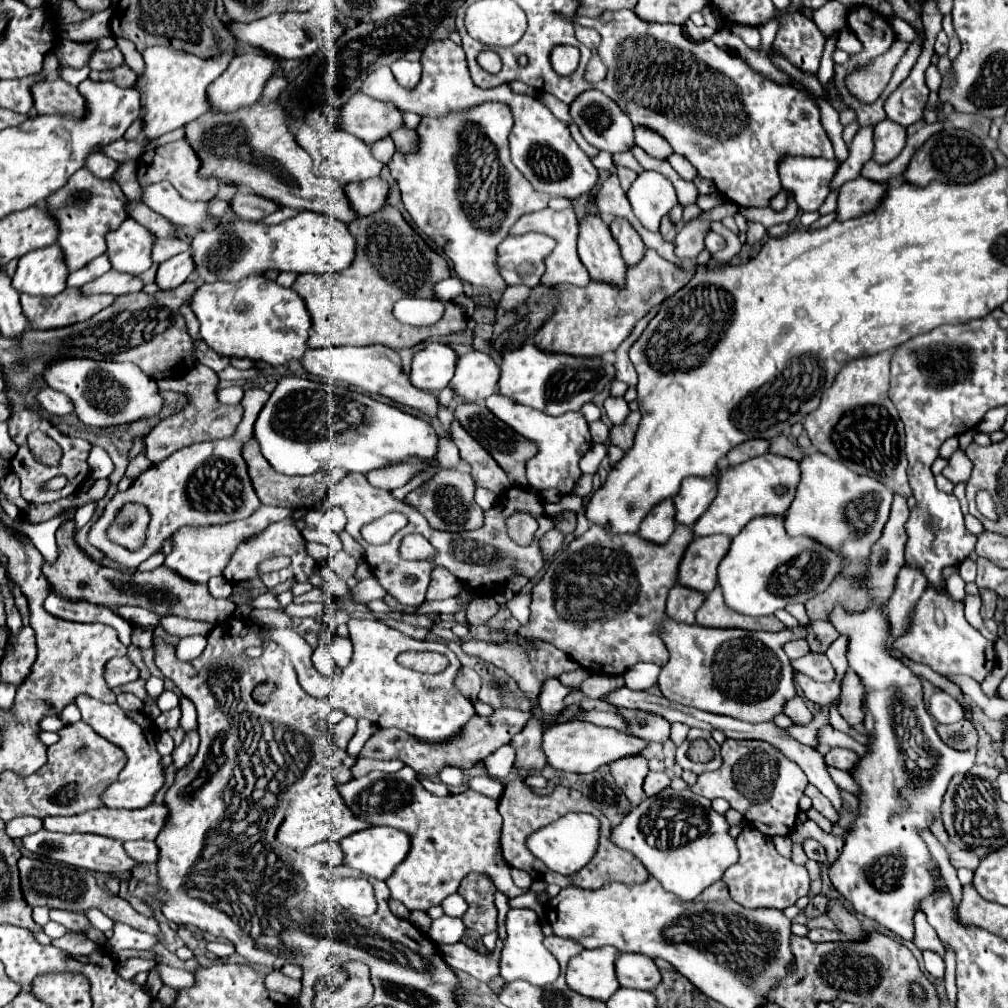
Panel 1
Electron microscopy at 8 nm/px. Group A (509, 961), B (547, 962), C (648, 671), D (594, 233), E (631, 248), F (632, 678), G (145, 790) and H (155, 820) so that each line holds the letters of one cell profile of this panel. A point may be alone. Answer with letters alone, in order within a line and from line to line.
A B
C F
D
E
G
H

